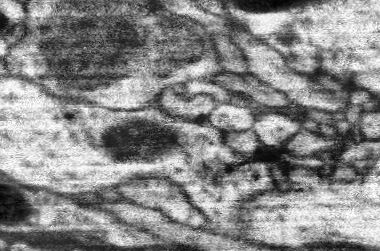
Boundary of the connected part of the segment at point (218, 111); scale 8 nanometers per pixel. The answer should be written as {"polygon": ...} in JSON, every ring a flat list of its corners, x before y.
{"polygon":[[218,103,209,114,209,123,215,128,231,131,255,129,256,121,247,108]]}

